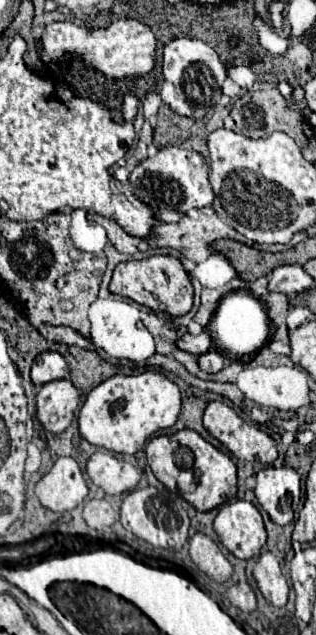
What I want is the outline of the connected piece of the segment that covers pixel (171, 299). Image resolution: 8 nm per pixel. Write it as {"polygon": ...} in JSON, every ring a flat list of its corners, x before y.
{"polygon":[[157,254,145,260,131,260,117,264,109,290,117,296,127,296,137,304,151,308,153,312,163,312,169,316,183,316,193,306,193,286,179,258,171,254]]}

